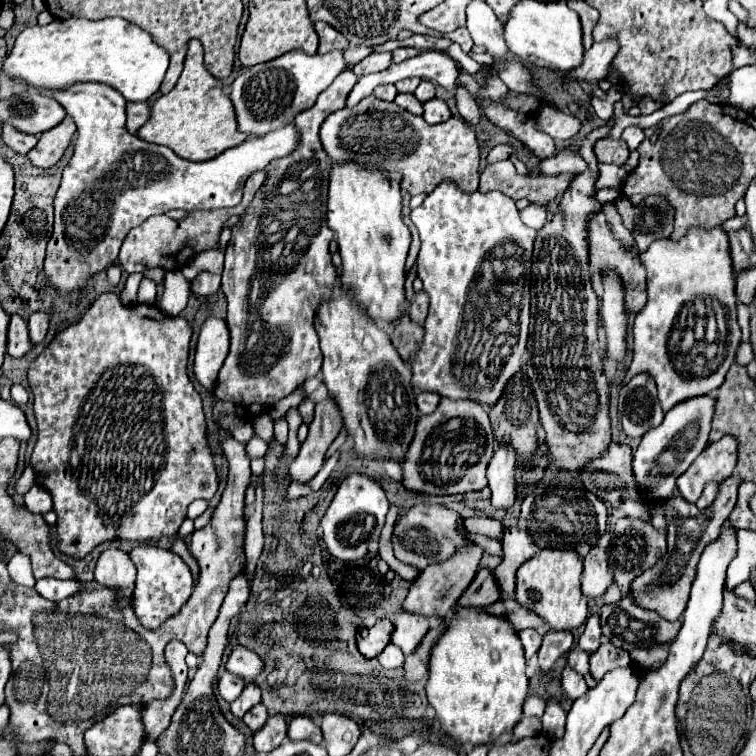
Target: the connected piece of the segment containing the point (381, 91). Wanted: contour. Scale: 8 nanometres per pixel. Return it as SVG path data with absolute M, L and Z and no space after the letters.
M384 84L384 86L378 86L378 88L376 88L376 92L374 92L374 96L376 96L376 98L386 100L386 102L392 102L396 94L398 94L398 92L396 92L394 84Z

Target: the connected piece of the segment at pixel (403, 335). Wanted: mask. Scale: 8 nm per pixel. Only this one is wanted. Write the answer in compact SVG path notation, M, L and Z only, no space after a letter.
M402 316L396 322L394 332L392 332L392 344L404 362L408 362L408 356L412 352L416 352L422 338L424 338L424 328L420 324L412 322L408 316Z

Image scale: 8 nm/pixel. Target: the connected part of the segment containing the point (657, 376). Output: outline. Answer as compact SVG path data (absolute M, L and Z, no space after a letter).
M720 226L710 230L690 228L680 240L652 242L642 254L642 262L646 266L648 302L634 320L634 360L630 368L638 368L654 378L662 410L668 412L682 400L716 390L724 382L728 368L734 364L734 354L740 344L740 326L736 322L736 294L728 234Z

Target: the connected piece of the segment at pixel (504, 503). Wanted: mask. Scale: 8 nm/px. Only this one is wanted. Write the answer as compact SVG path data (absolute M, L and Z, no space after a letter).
M500 444L494 450L494 456L488 464L488 486L492 490L490 502L494 508L508 508L514 504L514 500L516 500L516 454L514 454L512 446Z

